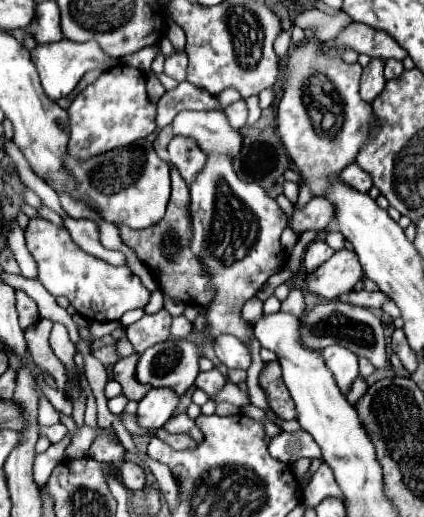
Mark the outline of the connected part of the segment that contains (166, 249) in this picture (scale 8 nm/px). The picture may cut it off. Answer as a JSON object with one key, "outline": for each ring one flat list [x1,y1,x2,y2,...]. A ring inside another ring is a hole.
{"outline":[[171,165,171,199,167,205,165,217,155,223,155,227,147,227,143,231,135,231,129,227,119,227,121,239,125,245,129,245,137,257,153,271,157,283,175,299,187,303,187,305,209,305,215,291,209,285,209,277,203,273,201,261,191,255,189,249,189,237,191,237,191,223,189,223,189,185,181,179,179,171]]}

